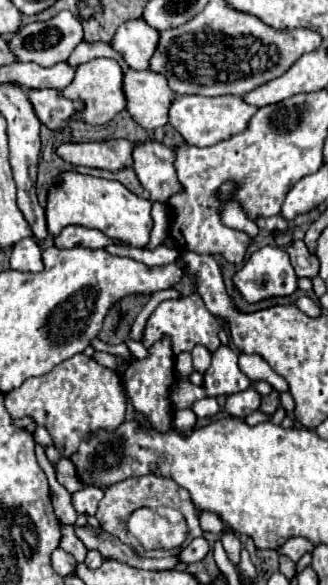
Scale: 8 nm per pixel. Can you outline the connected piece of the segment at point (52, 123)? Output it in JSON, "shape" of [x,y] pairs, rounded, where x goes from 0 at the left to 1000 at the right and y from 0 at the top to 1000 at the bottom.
{"shape":[[[85,150],[85,171],[104,185],[110,202],[152,222],[195,222],[207,219],[213,205],[256,188],[250,171],[207,171],[165,150]]]}

